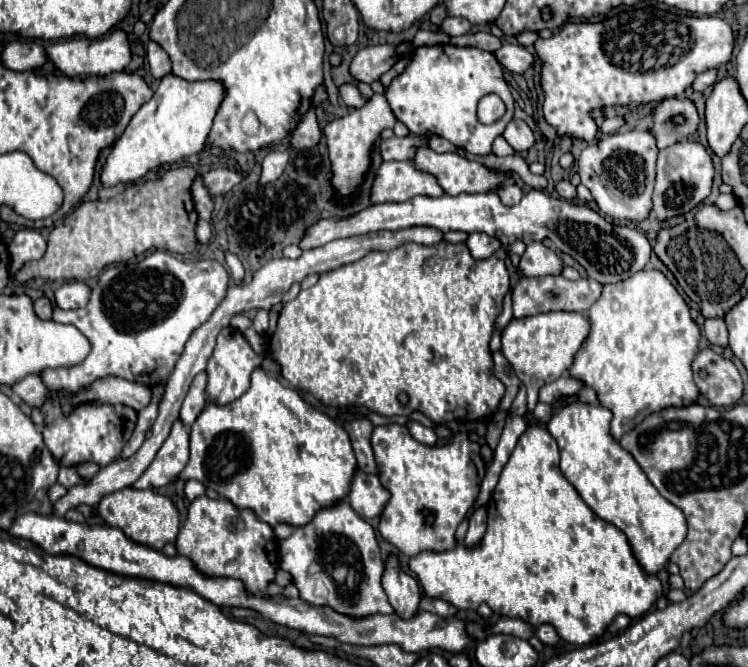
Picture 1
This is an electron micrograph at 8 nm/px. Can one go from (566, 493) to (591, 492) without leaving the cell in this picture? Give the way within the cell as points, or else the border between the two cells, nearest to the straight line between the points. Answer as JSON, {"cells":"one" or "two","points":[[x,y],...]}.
{"cells":"two","points":[[560,455],[562,474],[576,488],[582,500],[594,511],[596,516],[614,525]]}

